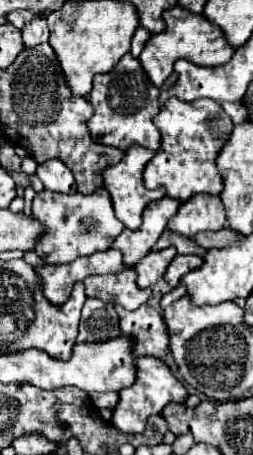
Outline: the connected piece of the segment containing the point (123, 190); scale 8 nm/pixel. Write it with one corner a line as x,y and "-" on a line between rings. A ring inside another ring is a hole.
131,146
121,162
109,166
103,170
103,188
111,194
113,200
113,208
115,208
115,216
125,224
125,228
129,230
137,230
137,226
141,226
141,214
145,210
145,206
157,198
165,196
165,190
157,188
157,190
147,190
143,186
143,168
145,164
155,156
153,150
145,150
143,146

